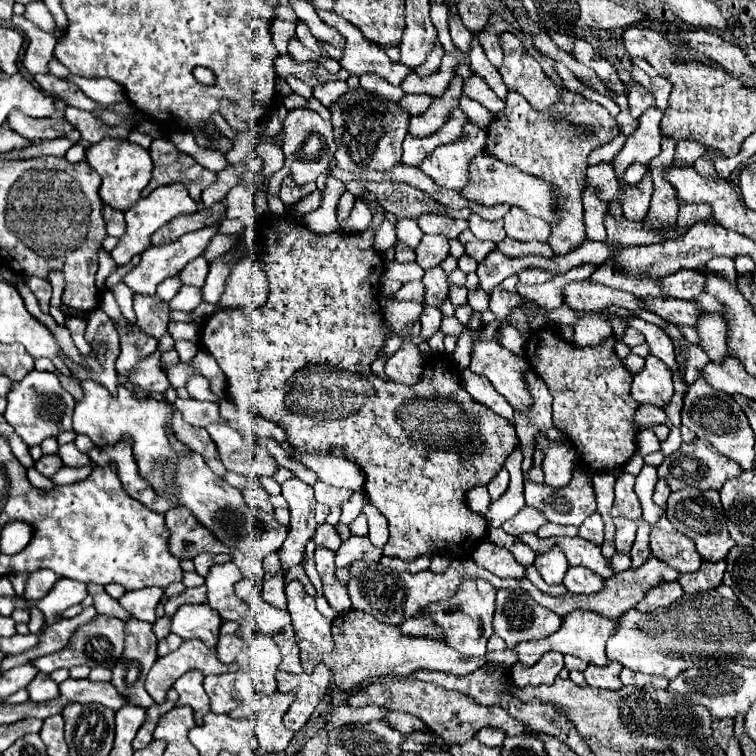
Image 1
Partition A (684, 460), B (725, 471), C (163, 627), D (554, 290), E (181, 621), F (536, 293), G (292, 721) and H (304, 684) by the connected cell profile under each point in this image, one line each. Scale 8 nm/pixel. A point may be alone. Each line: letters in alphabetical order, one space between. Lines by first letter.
A B
C
D F
E
G H

